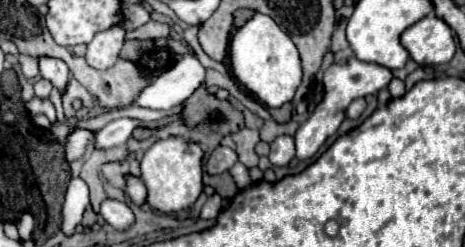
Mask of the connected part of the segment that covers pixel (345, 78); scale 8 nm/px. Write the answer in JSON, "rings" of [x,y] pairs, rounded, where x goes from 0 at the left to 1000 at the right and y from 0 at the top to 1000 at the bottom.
{"rings":[[[753,235],[748,259],[714,259],[701,291],[697,291],[697,405],[680,429],[680,445],[667,462],[667,478],[641,518],[637,551],[632,551],[632,583],[637,583],[637,640],[641,648],[662,648],[671,640],[688,591],[727,526],[727,510],[735,502],[735,486],[744,478],[744,437],[761,397],[778,397],[791,381],[809,381],[813,364],[830,356],[843,324],[843,283],[813,267],[813,259],[791,259],[791,251],[774,251],[766,235]]]}

